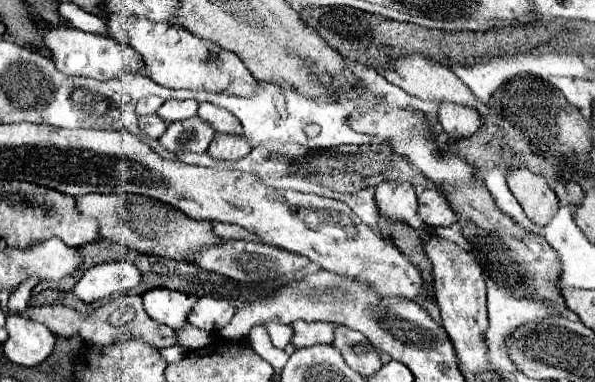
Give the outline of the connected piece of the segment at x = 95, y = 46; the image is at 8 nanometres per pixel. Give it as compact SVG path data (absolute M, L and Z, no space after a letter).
M61 25L55 29L45 29L43 39L51 49L51 59L55 67L65 75L81 75L107 81L111 77L121 75L123 71L139 71L139 55L135 55L135 51L131 51L131 47L127 47L125 43L115 43L115 39L111 39L109 35L85 33L81 29Z

